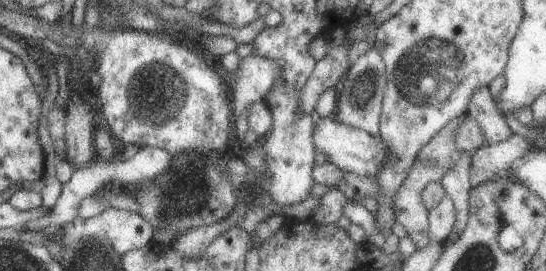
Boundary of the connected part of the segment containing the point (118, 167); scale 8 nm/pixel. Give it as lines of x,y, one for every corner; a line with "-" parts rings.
149,146
139,148
136,154
130,160
126,161
122,161
119,158
113,161
102,161
100,158
97,158
96,162
92,162
92,166
75,169
68,182
61,186
61,191
58,194
56,202
51,207
52,210
48,214
44,214
42,218
38,218
38,220
25,222
24,228
45,232
48,231
48,226
61,227
62,224
66,224
68,220
72,220
72,218
77,216
77,208
83,197
93,195
94,191
102,185
112,185
113,182
116,187
130,188
142,179
151,179
154,176
160,176
160,172
164,172
164,170
170,168
170,162
172,162
171,152
166,152
159,148
150,148

